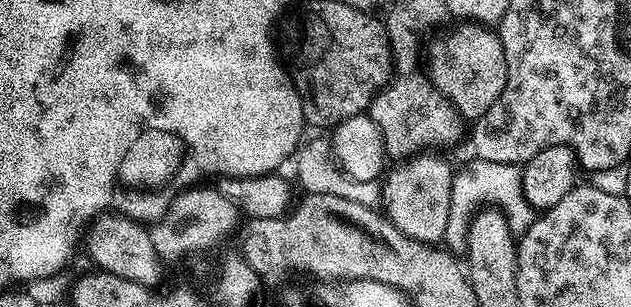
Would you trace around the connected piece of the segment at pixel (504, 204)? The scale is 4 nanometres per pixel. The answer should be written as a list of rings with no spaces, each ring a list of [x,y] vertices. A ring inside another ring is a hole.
[[[473,158],[464,168],[457,170],[452,177],[452,195],[448,224],[444,233],[447,246],[452,249],[463,248],[468,237],[468,224],[478,209],[487,205],[504,216],[508,228],[513,233],[523,233],[531,225],[534,209],[526,201],[522,189],[521,168],[515,163],[499,163]]]

